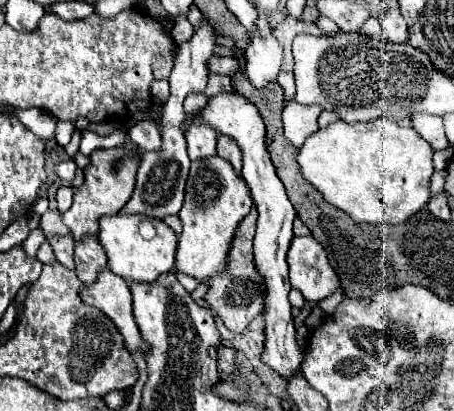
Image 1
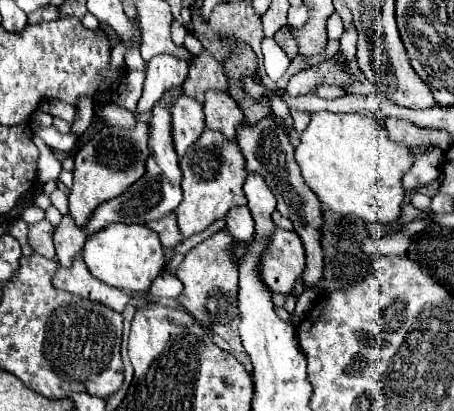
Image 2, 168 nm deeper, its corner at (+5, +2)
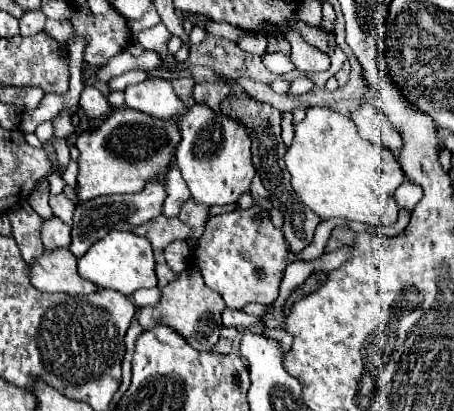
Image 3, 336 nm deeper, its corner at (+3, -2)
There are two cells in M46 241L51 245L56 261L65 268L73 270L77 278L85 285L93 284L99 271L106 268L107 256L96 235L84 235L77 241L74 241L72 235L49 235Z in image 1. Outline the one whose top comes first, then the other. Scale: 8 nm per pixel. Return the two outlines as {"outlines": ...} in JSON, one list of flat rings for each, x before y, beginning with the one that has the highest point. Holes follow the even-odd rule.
{"outlines":[[[49,235,47,243,51,245,56,261,69,270,75,270,74,263,74,239,72,235]],[[84,235,74,241,74,263,77,278,85,285,95,282,100,270,106,268,107,256,96,235]]]}

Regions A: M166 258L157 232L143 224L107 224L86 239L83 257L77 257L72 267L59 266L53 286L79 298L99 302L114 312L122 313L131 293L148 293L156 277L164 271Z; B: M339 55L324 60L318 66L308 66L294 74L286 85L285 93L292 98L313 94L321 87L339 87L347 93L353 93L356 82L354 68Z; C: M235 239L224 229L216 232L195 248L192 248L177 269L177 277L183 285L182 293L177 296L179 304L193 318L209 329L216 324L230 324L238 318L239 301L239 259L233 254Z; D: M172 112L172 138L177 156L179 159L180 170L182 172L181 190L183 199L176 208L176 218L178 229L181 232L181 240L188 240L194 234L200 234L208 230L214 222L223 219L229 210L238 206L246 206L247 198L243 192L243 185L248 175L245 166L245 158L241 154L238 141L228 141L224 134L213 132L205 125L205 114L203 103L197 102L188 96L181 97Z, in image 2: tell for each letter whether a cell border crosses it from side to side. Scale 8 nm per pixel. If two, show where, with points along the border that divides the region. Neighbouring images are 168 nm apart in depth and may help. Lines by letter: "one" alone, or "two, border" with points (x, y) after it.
A: two, border (83, 257), (82, 259), (87, 269), (95, 277), (109, 285), (119, 287), (129, 294)
B: one
C: one
D: two, border (206, 127), (201, 136), (191, 144), (180, 158)

